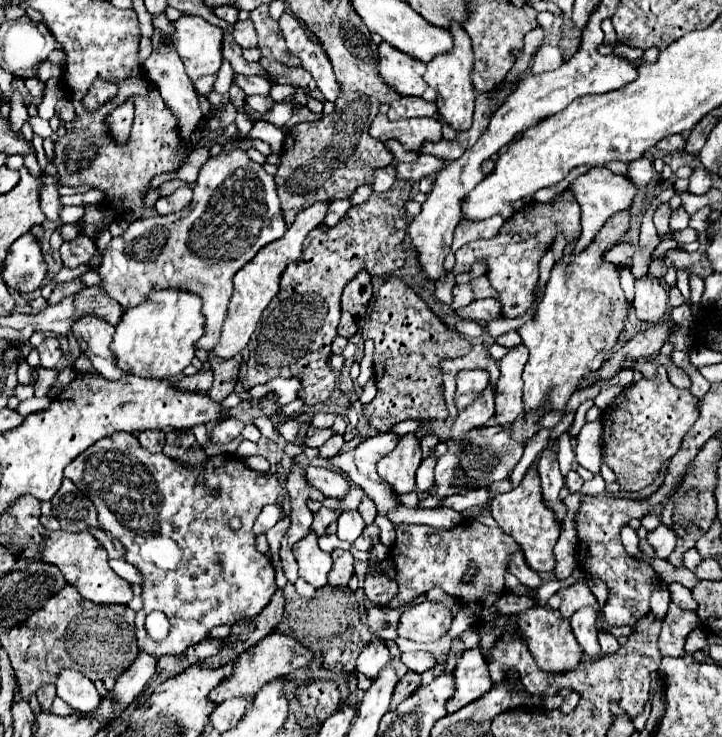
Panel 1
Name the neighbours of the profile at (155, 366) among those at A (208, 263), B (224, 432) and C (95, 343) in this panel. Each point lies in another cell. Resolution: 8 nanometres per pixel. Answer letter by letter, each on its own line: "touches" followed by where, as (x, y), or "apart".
A: touches (178, 288)
B: apart
C: touches (114, 354)

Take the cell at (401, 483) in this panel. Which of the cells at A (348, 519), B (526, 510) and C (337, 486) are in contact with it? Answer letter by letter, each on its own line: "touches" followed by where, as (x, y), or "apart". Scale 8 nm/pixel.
A: apart
B: apart
C: apart

